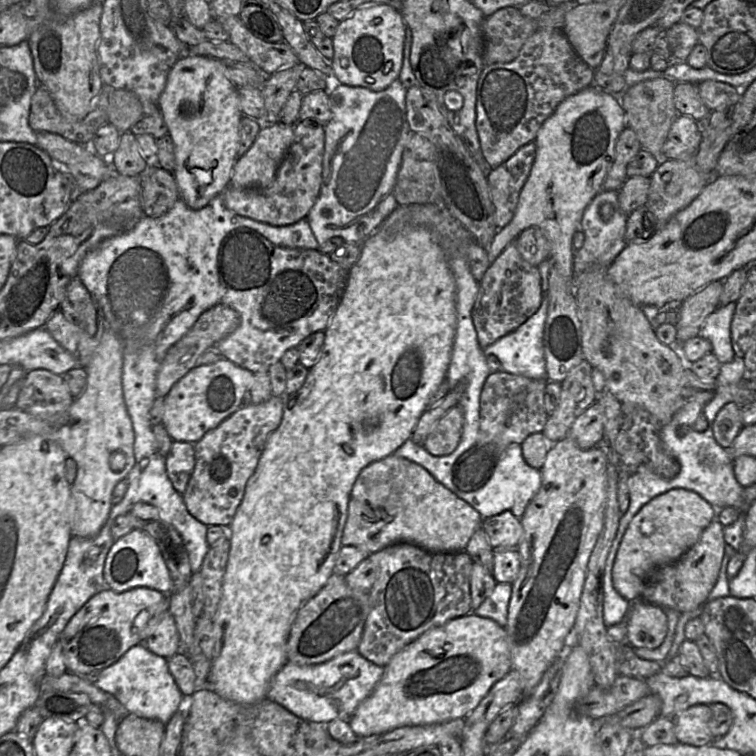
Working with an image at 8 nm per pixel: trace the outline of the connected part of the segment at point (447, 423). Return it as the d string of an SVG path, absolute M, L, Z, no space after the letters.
M457 405L450 408L428 434L423 446L433 456L451 454L461 440L463 423L461 407Z

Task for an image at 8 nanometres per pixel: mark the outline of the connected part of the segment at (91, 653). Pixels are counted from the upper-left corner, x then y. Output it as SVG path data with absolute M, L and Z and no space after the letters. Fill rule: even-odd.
M135 587L124 592L110 588L92 596L72 617L60 636L65 664L69 672L85 676L100 672L117 662L132 646L145 642L160 621L160 614L170 608L170 598L159 590L149 587Z

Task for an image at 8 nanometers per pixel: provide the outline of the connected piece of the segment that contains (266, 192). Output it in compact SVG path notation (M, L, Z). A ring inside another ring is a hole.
M306 119L298 121L294 125L294 140L286 156L281 162L273 183L266 188L235 188L228 186L223 192L225 206L238 215L250 218L252 220L269 224L272 226L287 226L307 218L307 215L315 204L321 188L322 182L322 162L325 145L325 126L311 126L311 121L315 119Z

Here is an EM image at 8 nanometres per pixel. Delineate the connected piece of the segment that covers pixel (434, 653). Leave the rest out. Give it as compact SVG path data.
M470 612L427 630L396 653L385 666L383 676L373 692L358 705L349 718L350 728L358 737L368 737L407 726L430 725L464 718L511 669L506 629L492 619Z

